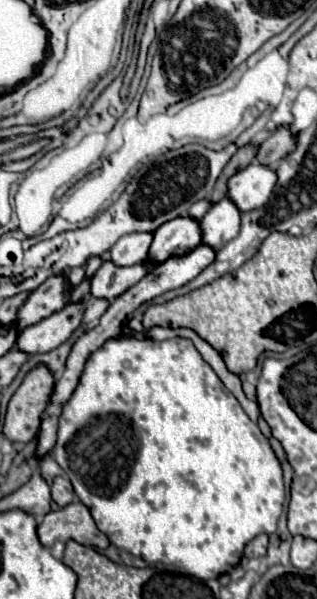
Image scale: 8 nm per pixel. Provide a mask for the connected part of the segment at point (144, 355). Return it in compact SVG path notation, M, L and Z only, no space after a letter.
M117 337L105 341L103 347L99 347L89 361L85 363L85 371L79 379L79 385L67 405L63 407L61 419L59 419L59 431L57 431L57 445L51 453L51 457L61 465L61 469L67 473L67 477L73 483L75 495L87 509L91 511L97 527L107 535L111 545L125 549L133 553L135 557L141 557L147 563L167 563L187 569L189 575L195 575L197 579L217 579L223 573L229 573L243 555L245 543L249 543L259 533L275 533L277 519L283 511L283 471L279 465L279 459L275 457L273 449L269 447L269 441L263 437L259 427L247 417L239 401L233 397L231 391L225 389L221 379L215 375L215 371L203 361L191 339L175 337L167 341L153 341L153 339L135 339L135 337Z

